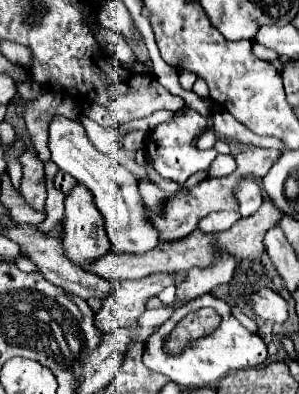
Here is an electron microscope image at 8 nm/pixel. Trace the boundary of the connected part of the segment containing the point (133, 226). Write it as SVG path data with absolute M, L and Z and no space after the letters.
M53 115L51 121L49 121L49 151L51 151L51 161L57 163L57 167L59 167L61 171L73 175L79 183L83 183L83 185L93 193L95 205L97 205L97 209L101 211L101 215L105 217L107 235L109 235L115 251L141 255L141 253L147 253L149 249L153 249L153 247L159 243L157 231L155 231L155 229L149 225L149 221L147 221L145 205L143 205L143 199L141 199L141 195L139 195L135 175L133 175L131 171L127 171L125 167L117 165L117 163L115 163L113 159L109 159L107 155L99 153L99 151L91 145L91 141L89 141L89 137L87 137L87 133L85 133L85 129L83 129L83 125L81 125L79 121L67 119L67 117L63 117L63 115Z

